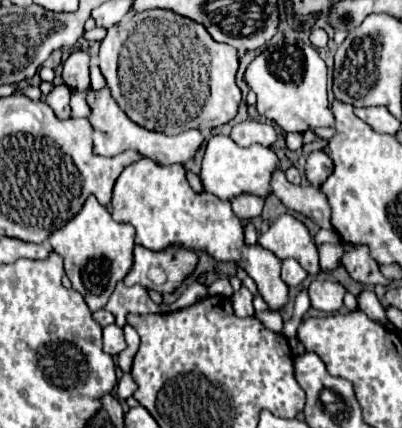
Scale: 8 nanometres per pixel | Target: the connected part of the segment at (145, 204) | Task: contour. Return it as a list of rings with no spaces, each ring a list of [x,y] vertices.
[[[141,158],[127,166],[115,182],[111,214],[117,222],[133,224],[137,230],[135,242],[149,250],[163,250],[171,244],[179,244],[187,250],[207,252],[217,262],[233,262],[255,280],[261,296],[273,310],[285,308],[287,284],[279,278],[281,260],[259,244],[245,244],[243,224],[233,214],[231,202],[219,200],[207,192],[193,192],[181,164],[159,166],[153,160]]]

